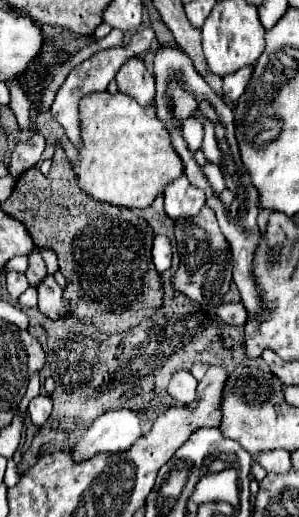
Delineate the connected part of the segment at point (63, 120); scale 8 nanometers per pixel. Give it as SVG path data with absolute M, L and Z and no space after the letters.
M146 28L142 32L136 32L132 36L132 42L128 46L122 46L122 48L110 48L110 50L100 50L96 52L92 58L88 58L86 62L82 62L80 66L72 68L72 72L68 74L66 82L60 86L56 98L54 98L54 104L50 108L50 114L54 116L56 122L60 122L60 126L64 128L70 144L74 146L74 150L78 152L78 144L82 144L82 136L80 136L80 128L78 128L78 120L80 120L80 100L88 94L94 94L94 92L104 92L110 84L110 80L116 76L118 68L130 58L130 56L138 56L138 54L144 54L148 50L148 44L152 42L154 38L154 30L152 28Z

